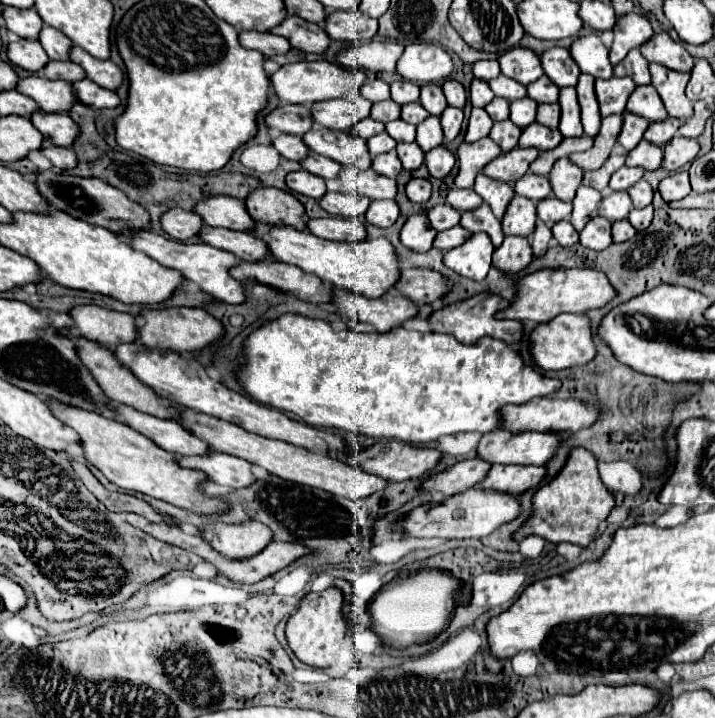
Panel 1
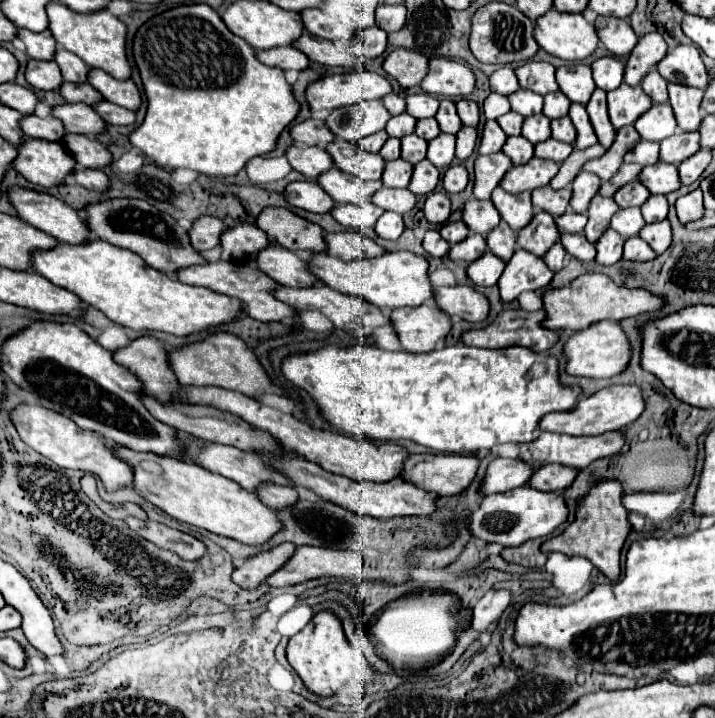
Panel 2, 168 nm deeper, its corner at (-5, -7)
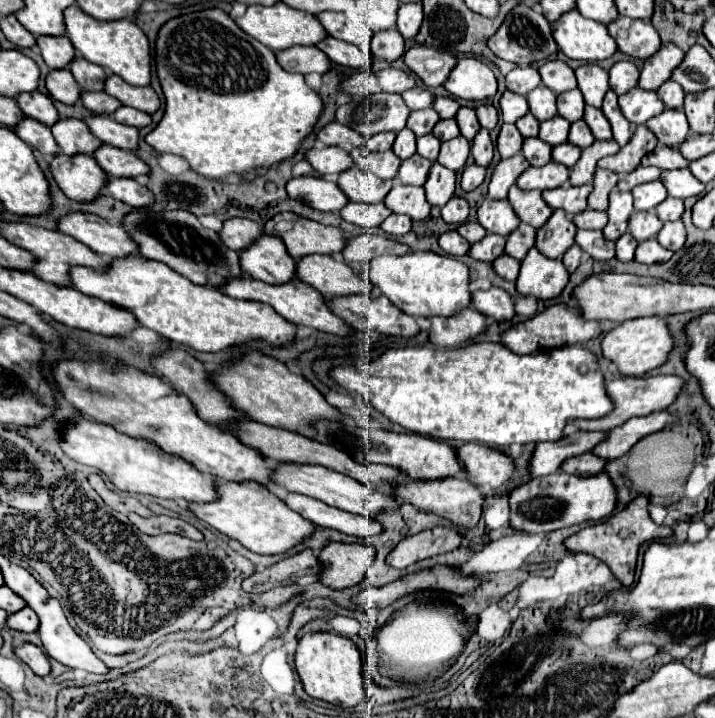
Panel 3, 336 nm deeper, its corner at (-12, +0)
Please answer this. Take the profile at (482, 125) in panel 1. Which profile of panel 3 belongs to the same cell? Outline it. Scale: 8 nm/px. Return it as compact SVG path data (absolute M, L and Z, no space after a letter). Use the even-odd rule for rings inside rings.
M504 123L504 125L500 127L498 141L496 141L496 149L498 149L500 157L506 159L506 157L512 157L514 153L518 153L520 147L522 147L522 139L524 139L524 137L522 137L520 131L516 129L516 125Z

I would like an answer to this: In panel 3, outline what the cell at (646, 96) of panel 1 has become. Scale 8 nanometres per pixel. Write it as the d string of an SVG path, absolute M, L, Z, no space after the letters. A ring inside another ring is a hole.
M664 109L660 115L646 121L646 127L656 135L660 145L678 147L688 135L688 121L682 109Z

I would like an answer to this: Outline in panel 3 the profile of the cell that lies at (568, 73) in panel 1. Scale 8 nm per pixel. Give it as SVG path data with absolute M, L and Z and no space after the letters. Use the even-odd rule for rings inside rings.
M586 63L586 65L578 67L574 73L576 73L578 89L584 95L584 101L592 107L600 107L604 93L610 89L608 87L608 71L604 71L596 63Z

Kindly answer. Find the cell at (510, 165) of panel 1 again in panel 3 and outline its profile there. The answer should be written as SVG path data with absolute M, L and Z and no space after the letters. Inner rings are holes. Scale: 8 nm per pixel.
M546 163L544 167L528 167L516 181L520 189L554 189L568 181L568 167L560 163Z

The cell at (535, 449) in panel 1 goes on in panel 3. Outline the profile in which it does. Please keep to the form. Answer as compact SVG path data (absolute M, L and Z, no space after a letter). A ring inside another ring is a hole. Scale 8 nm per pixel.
M656 411L646 417L632 417L624 425L614 427L606 433L606 437L592 449L596 457L616 459L630 451L630 447L642 437L664 429L664 425L672 423L672 417L666 411Z

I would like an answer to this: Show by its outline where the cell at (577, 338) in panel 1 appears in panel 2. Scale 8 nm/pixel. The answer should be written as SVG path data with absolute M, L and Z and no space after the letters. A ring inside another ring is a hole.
M605 320L569 338L569 342L565 344L565 354L569 358L567 362L569 374L587 376L587 378L613 378L627 368L631 360L631 344L617 320Z

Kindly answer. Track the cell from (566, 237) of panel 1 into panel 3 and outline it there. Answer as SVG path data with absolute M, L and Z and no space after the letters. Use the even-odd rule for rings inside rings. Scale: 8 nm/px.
M578 229L576 231L576 243L580 245L580 249L600 261L608 261L614 257L614 241L608 241L602 237L600 231L586 231L586 229Z

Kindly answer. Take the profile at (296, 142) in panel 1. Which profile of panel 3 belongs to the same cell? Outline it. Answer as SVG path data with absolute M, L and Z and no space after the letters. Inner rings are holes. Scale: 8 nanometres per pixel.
M312 147L306 151L306 161L321 178L331 182L336 182L340 173L354 163L344 147Z

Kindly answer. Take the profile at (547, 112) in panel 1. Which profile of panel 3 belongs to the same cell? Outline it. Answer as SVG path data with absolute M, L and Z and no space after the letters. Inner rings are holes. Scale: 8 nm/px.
M580 119L580 121L574 121L574 123L570 125L568 141L570 141L572 145L578 145L580 149L584 149L584 147L592 145L594 137L592 137L592 133L590 133L590 127Z

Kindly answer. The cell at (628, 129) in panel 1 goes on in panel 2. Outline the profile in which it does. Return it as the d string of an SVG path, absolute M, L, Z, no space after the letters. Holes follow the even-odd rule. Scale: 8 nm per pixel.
M641 140L635 150L631 150L625 156L625 162L635 162L641 166L649 166L649 164L657 164L659 162L659 144L657 142L649 142L649 140Z

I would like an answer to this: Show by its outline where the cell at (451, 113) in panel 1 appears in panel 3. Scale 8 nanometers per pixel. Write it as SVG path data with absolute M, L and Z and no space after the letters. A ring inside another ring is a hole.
M482 127L482 129L474 135L470 153L472 153L476 165L480 165L480 167L488 167L488 163L492 161L492 155L494 155L494 145L492 145L492 141L490 141L488 129Z

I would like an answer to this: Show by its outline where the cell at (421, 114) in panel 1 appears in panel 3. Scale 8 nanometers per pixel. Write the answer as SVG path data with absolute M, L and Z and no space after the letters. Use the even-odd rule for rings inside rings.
M440 119L440 121L434 125L432 133L434 133L440 141L448 141L448 139L454 139L456 135L460 135L460 129L458 129L458 125L456 125L454 119Z

